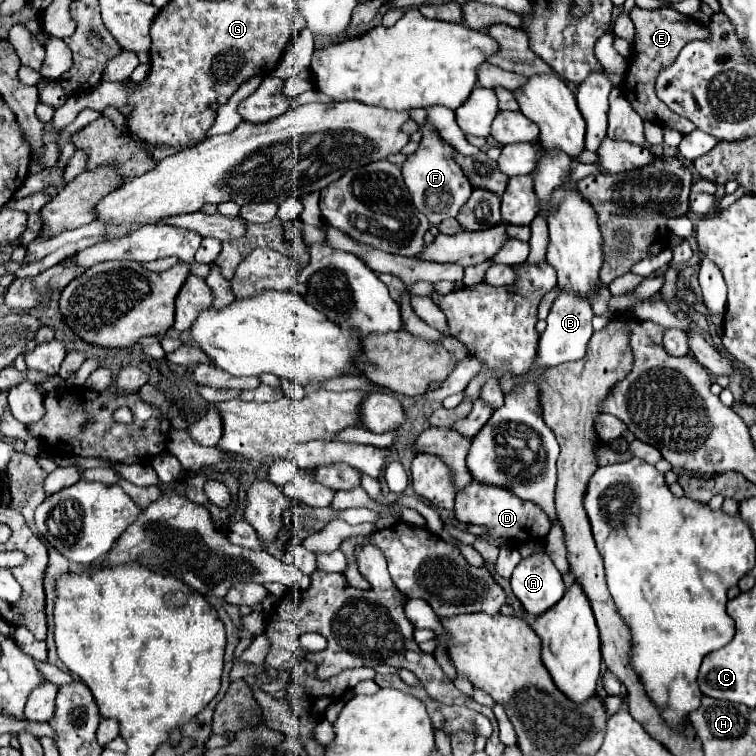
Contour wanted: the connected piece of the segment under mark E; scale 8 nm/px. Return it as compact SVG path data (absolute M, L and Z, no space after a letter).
M633 7L629 15L631 15L631 21L635 25L635 41L633 41L633 53L629 57L629 71L627 71L625 81L621 85L623 97L631 103L631 107L643 119L653 121L653 123L663 125L663 127L673 127L673 129L681 131L683 135L691 133L695 129L695 125L689 119L679 117L677 113L673 113L671 109L667 109L667 105L663 105L663 101L659 101L655 97L653 85L655 85L655 79L657 79L661 67L671 65L675 61L675 57L679 55L679 51L687 43L691 43L695 39L705 39L709 35L709 29L703 27L701 23L697 23L693 17L681 15L681 13L673 11L670 7L657 9Z

